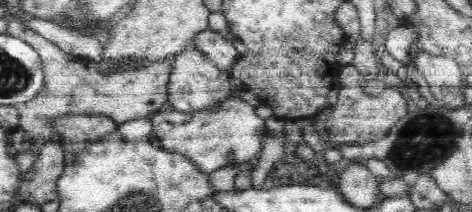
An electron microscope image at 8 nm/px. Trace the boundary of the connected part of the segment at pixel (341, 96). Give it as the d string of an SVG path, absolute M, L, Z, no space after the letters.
M352 64L343 66L340 71L337 81L340 90L326 121L329 131L325 133L325 137L334 145L363 145L383 139L389 129L407 113L407 102L398 89L386 87L378 96L369 96L363 90L362 78Z

